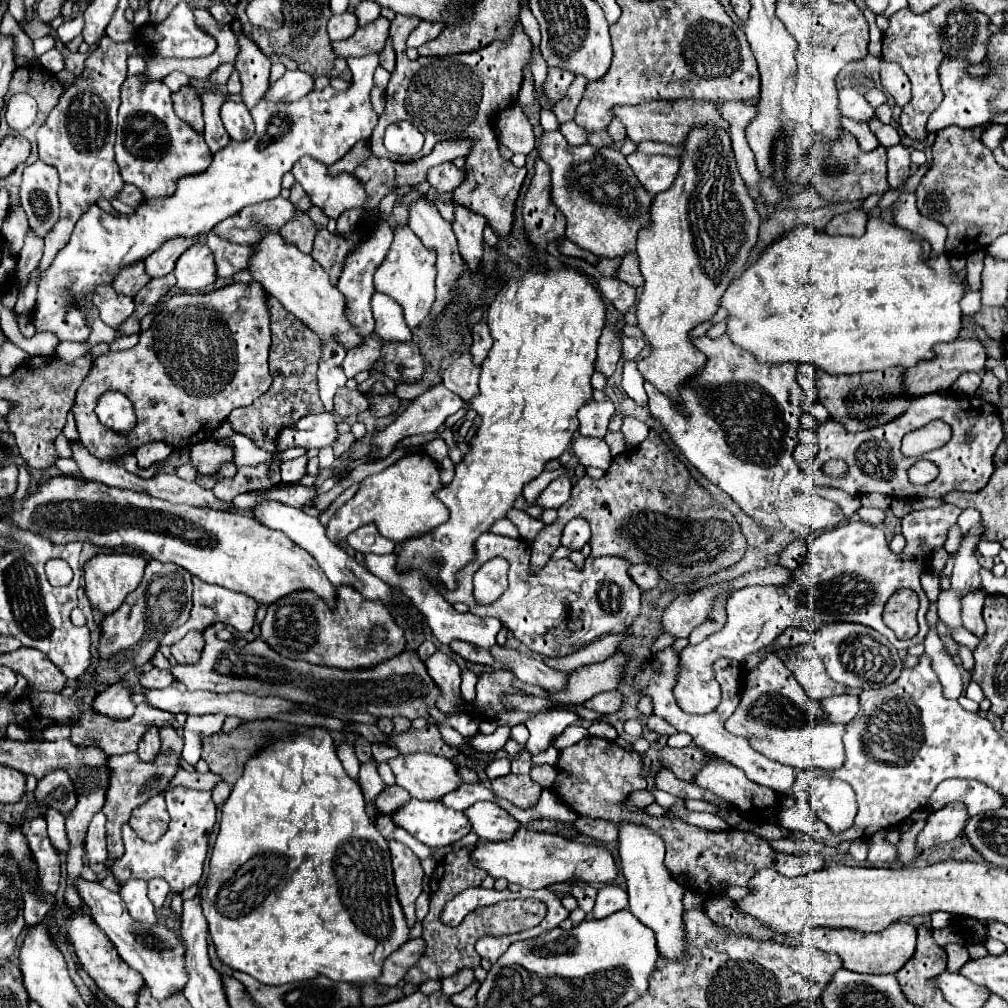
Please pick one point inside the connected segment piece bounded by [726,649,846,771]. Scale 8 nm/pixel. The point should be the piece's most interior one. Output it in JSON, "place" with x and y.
{"place":[776,717]}

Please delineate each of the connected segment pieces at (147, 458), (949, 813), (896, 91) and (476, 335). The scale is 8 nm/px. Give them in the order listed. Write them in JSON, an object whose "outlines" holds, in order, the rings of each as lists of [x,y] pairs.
{"outlines":[[[[156,441],[156,443],[144,443],[144,445],[136,447],[134,455],[136,455],[138,461],[140,461],[138,467],[150,467],[152,463],[166,459],[172,451],[174,451],[174,449],[172,449],[168,443]]],[[[950,803],[948,807],[932,811],[928,815],[926,827],[918,833],[918,845],[926,849],[932,845],[950,843],[962,833],[966,821],[968,811],[964,811],[962,803]]],[[[880,59],[880,81],[882,87],[894,97],[894,101],[904,107],[910,99],[910,81],[898,67],[898,63],[888,63],[886,59]]],[[[486,319],[478,321],[472,327],[472,339],[474,339],[472,341],[472,355],[474,355],[474,361],[480,365],[492,347],[492,337],[490,337],[490,329],[488,329]]]]}

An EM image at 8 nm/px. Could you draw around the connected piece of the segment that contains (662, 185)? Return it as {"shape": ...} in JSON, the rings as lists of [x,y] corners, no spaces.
{"shape":[[[634,151],[626,157],[626,161],[650,195],[666,191],[674,183],[680,167],[678,159],[666,155],[646,155],[642,151]]]}

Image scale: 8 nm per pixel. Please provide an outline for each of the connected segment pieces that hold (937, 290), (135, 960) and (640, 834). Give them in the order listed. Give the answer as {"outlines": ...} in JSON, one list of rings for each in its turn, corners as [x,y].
{"outlines":[[[[880,217],[870,219],[866,225],[866,233],[862,237],[850,237],[850,235],[828,235],[828,233],[816,233],[810,227],[796,227],[796,231],[788,231],[788,235],[782,235],[776,239],[776,243],[768,245],[758,257],[750,259],[746,269],[736,277],[724,297],[720,299],[720,307],[728,311],[726,317],[726,335],[736,343],[738,347],[744,347],[744,351],[756,355],[756,361],[760,363],[812,363],[820,367],[822,371],[830,375],[854,375],[854,373],[864,373],[864,371],[884,371],[888,367],[914,367],[920,359],[932,359],[932,347],[942,341],[954,341],[960,331],[960,319],[962,319],[962,309],[960,309],[960,299],[964,297],[964,287],[950,269],[950,263],[946,257],[932,259],[932,267],[924,263],[924,251],[922,251],[922,241],[912,233],[896,227]]],[[[80,877],[76,881],[76,891],[80,891],[82,901],[92,911],[92,919],[104,929],[108,939],[118,949],[118,955],[130,967],[134,967],[136,971],[142,973],[146,985],[152,989],[152,995],[156,999],[166,999],[172,991],[184,989],[188,977],[186,977],[186,969],[184,969],[184,945],[178,935],[174,935],[172,931],[168,931],[162,925],[148,927],[144,923],[134,921],[128,915],[128,909],[124,907],[124,901],[120,899],[120,895],[108,891],[106,887],[102,887],[96,881],[88,881],[88,879]]],[[[624,825],[618,833],[622,873],[628,885],[630,905],[628,909],[656,933],[658,953],[666,959],[680,961],[686,955],[686,931],[684,931],[684,887],[672,879],[664,867],[664,841],[642,825]]]]}

